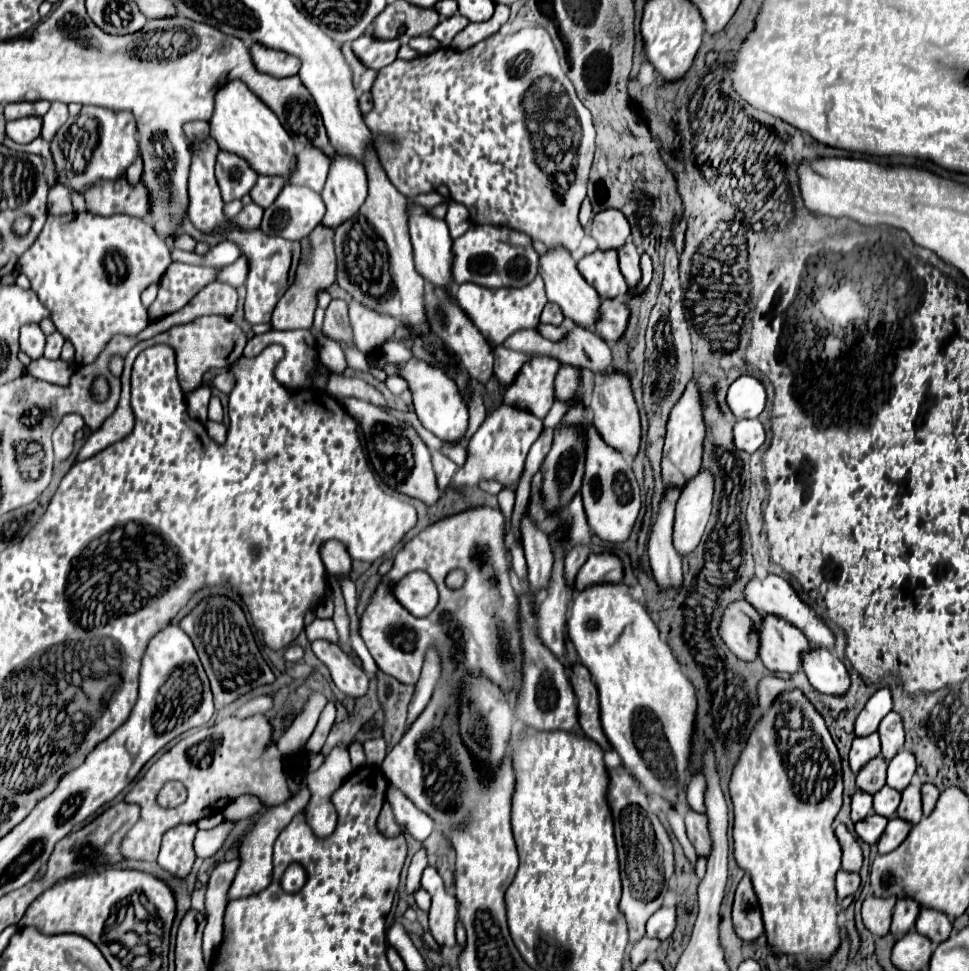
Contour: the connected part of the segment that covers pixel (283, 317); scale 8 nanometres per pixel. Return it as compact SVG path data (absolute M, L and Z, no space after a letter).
M318 226L308 236L312 244L312 256L308 256L308 264L300 264L296 278L292 286L286 290L286 294L280 298L274 314L272 314L272 326L274 330L294 330L294 328L310 328L312 316L318 306L318 292L326 290L336 280L336 256L334 256L334 232L330 228Z

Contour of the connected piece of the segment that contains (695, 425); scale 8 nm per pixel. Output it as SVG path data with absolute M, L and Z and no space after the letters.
M696 376L688 380L684 394L680 396L678 404L672 408L668 418L668 434L664 444L664 458L662 458L662 478L664 484L678 484L680 488L692 478L698 468L702 466L702 448L704 448L706 424L704 424L704 398L700 396L700 386Z

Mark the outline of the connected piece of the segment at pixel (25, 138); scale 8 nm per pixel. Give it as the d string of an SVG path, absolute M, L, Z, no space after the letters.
M38 116L6 122L6 134L18 144L30 144L34 138L40 136L40 128L42 128L42 118Z

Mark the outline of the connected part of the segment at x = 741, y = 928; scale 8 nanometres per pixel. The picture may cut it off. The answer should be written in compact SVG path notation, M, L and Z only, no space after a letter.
M748 874L738 884L736 898L734 898L734 910L732 910L732 920L734 920L734 930L742 940L752 942L764 932L758 900L756 900L756 894L752 890L752 882L750 882Z

